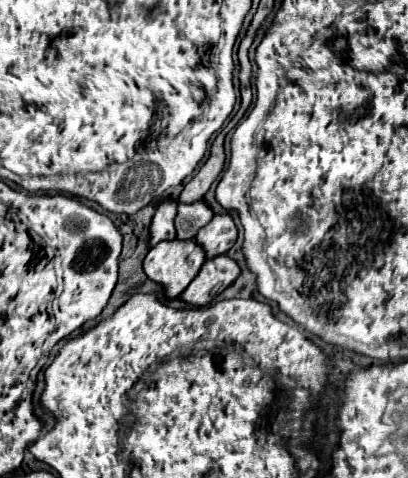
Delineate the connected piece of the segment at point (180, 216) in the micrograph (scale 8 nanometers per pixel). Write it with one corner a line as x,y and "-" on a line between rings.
200,198
198,202
192,204
184,204
178,202
178,214
176,214
176,234
178,238
194,238
196,232
210,222
210,218
214,216
214,212
208,208
208,204
204,202
204,198

